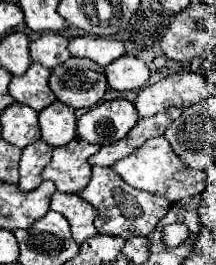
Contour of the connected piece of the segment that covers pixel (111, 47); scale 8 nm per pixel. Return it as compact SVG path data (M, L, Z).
M76 36L68 44L68 52L76 58L88 58L106 68L110 62L124 54L124 44L112 38L92 38L92 36Z

